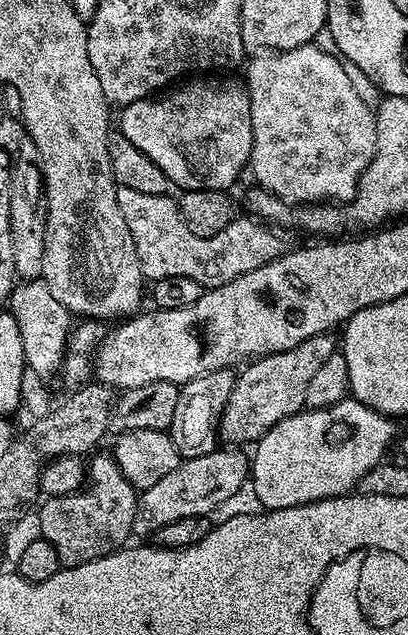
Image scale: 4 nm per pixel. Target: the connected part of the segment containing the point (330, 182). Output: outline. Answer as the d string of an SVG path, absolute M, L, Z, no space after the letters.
M310 42L298 49L286 49L285 51L269 51L264 49L259 53L253 54L246 63L246 68L248 67L246 86L248 96L250 97L250 121L252 122L250 175L252 171L253 177L260 182L257 184L263 190L269 191L271 195L275 195L276 198L284 200L289 205L316 205L321 201L335 201L337 204L343 205L355 199L356 187L360 183L362 173L368 168L370 161L374 157L376 142L378 141L376 116L373 108L371 106L368 108L367 101L360 96L360 91L356 88L355 81L348 76L349 68L331 50L329 50L330 52L323 51L322 48L316 46L315 42Z

